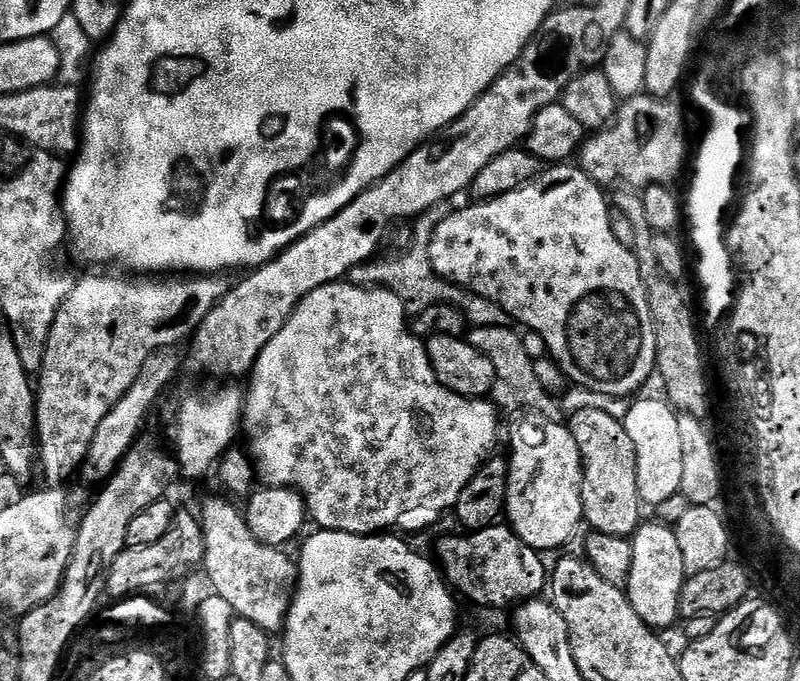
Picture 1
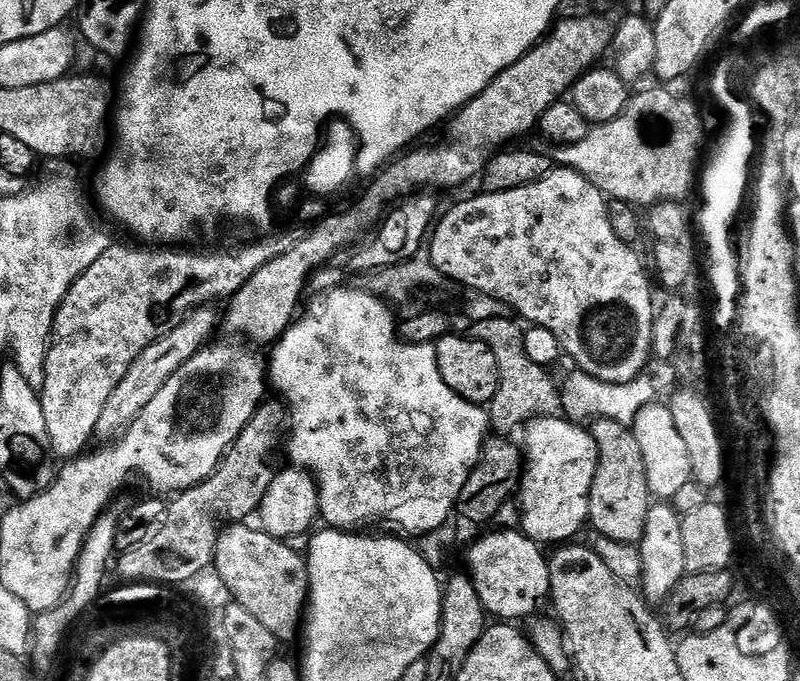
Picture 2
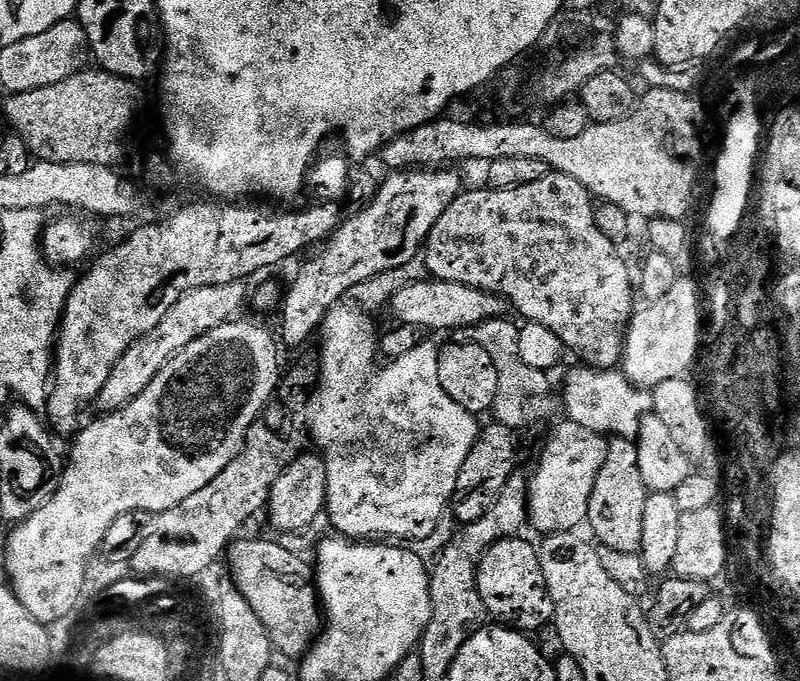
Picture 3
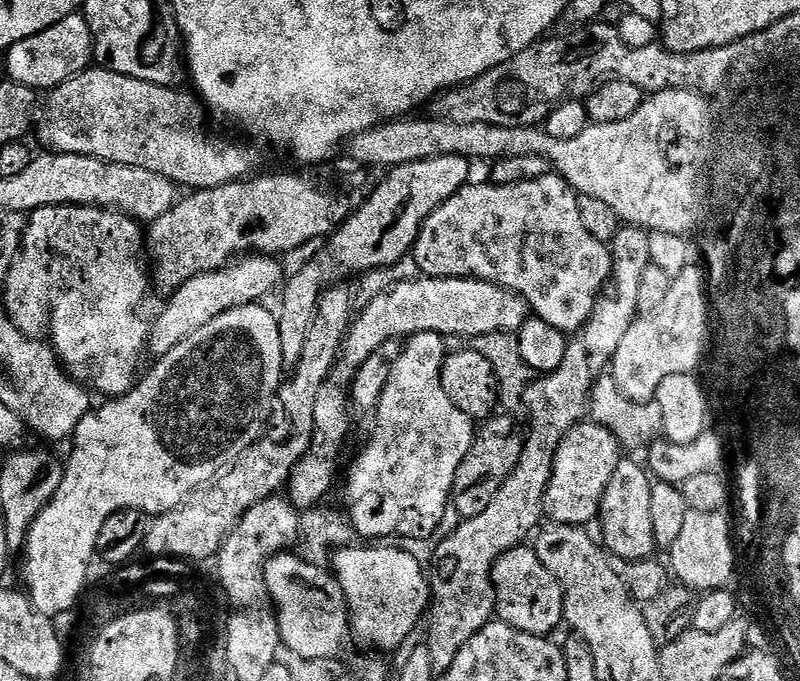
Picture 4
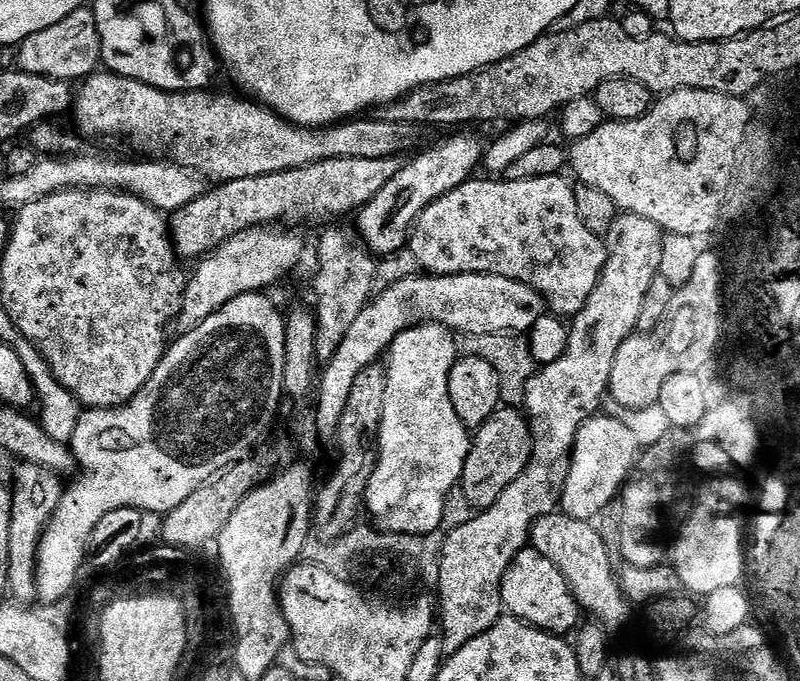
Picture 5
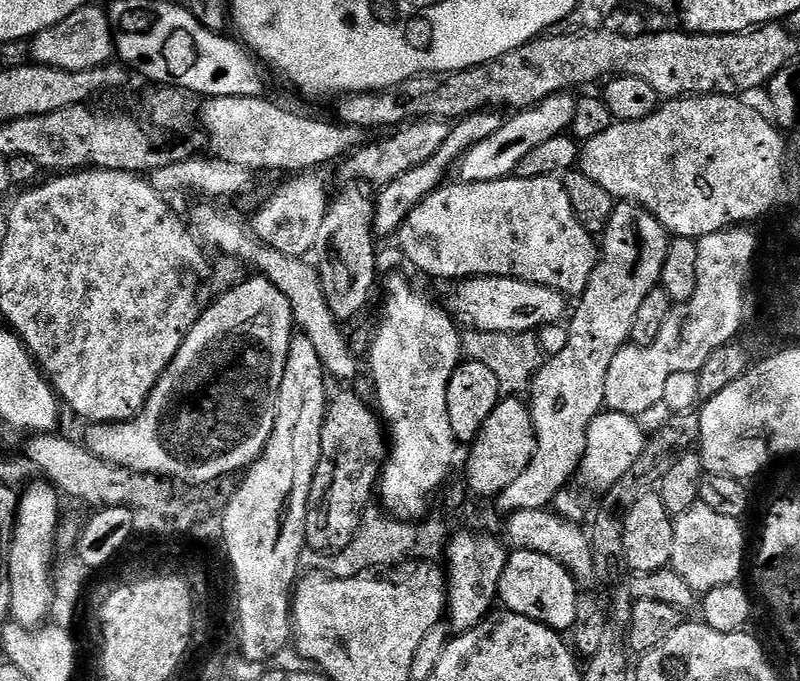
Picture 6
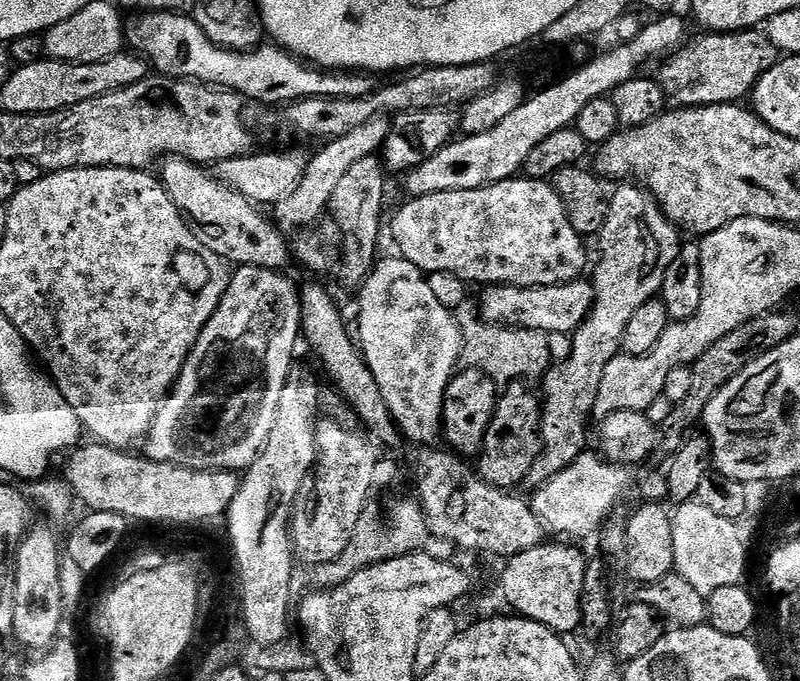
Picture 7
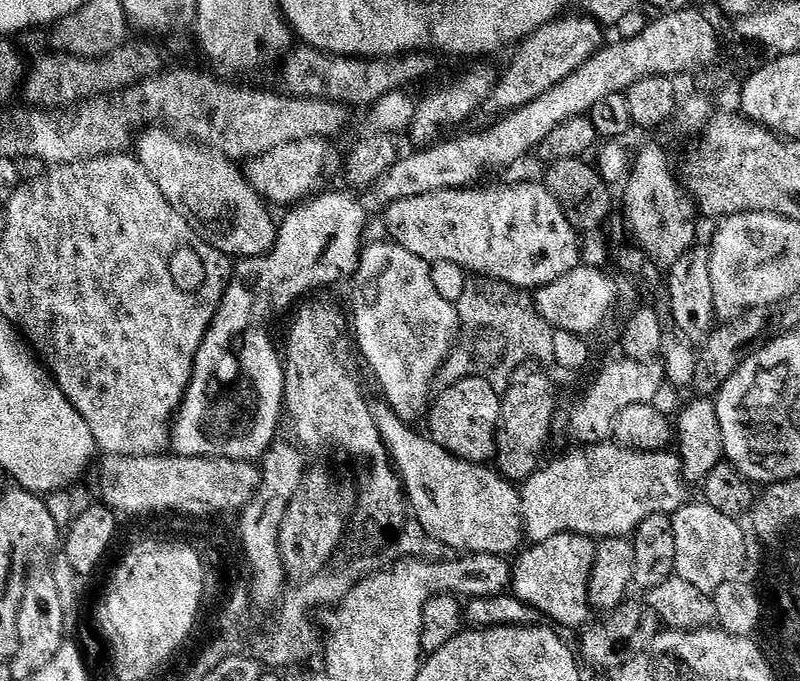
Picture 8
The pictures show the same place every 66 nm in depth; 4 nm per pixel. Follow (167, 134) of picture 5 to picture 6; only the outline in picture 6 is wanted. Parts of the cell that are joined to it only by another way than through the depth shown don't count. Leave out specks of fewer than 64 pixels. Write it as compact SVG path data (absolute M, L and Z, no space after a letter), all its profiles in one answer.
M213 96L203 101L204 109L198 112L202 132L208 135L208 144L212 147L211 155L222 162L234 162L234 166L247 168L253 174L259 172L288 172L299 174L319 169L319 164L328 164L331 160L339 161L347 154L352 154L365 147L365 129L353 124L342 124L328 120L311 120L308 116L299 116L296 112L287 112L280 104L264 96Z

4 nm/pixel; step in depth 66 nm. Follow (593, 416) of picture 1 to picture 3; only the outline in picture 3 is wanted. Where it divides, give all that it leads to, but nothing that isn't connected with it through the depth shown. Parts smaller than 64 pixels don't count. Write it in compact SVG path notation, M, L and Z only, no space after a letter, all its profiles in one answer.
M613 439L608 444L608 458L590 498L587 523L596 531L595 539L613 552L640 552L644 546L643 523L649 495L650 489L640 468L639 447L631 439Z

